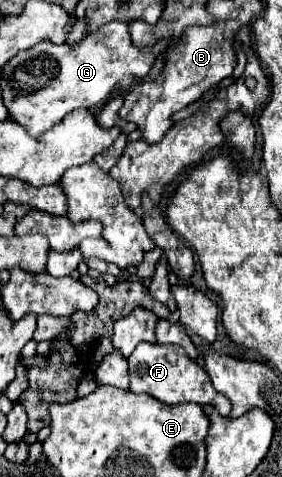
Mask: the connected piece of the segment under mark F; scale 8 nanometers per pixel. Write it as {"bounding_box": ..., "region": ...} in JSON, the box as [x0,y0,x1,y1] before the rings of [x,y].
{"bounding_box":[127,342,219,406],"region":[[[141,342],[137,350],[127,358],[129,360],[129,390],[141,394],[149,394],[169,406],[179,406],[181,402],[195,402],[195,404],[213,404],[219,400],[219,394],[211,386],[211,380],[203,366],[191,360],[181,346],[165,346],[165,344],[151,344]]]}

